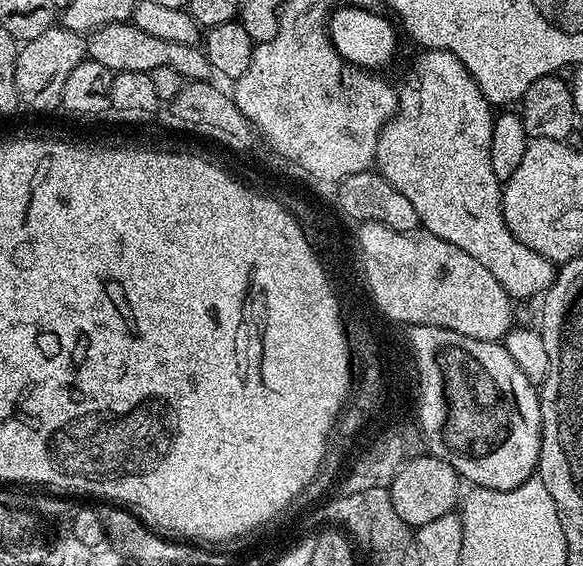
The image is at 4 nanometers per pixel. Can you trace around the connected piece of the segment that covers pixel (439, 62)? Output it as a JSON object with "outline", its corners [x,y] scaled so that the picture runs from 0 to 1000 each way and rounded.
{"outline":[[[746,85],[726,90],[722,95],[726,99],[712,110],[710,122],[696,134],[696,150],[686,155],[683,163],[683,194],[676,210],[655,224],[655,235],[648,246],[645,272],[642,274],[645,300],[660,318],[672,322],[672,329],[679,329],[679,336],[686,336],[686,343],[693,343],[693,350],[700,350],[700,357],[707,357],[707,371],[715,394],[729,408],[748,413],[748,420],[762,420],[762,428],[775,428],[775,435],[789,435],[789,442],[796,442],[796,449],[810,449],[810,456],[816,456],[816,463],[823,463],[823,470],[830,470],[839,477],[844,491],[851,491],[851,498],[858,498],[858,505],[864,505],[864,512],[877,527],[889,532],[902,530],[907,523],[928,525],[950,504],[954,468],[950,461],[919,449],[919,442],[899,435],[899,428],[892,428],[883,420],[878,406],[871,406],[871,399],[864,392],[864,371],[861,369],[864,325],[863,320],[851,314],[851,307],[844,300],[844,279],[840,277],[844,223],[849,208],[844,187],[830,173],[830,166],[823,159],[823,152],[810,138],[810,131],[803,131],[796,110],[789,110],[789,102],[782,102],[782,95],[763,92],[762,88],[748,88]]]}

